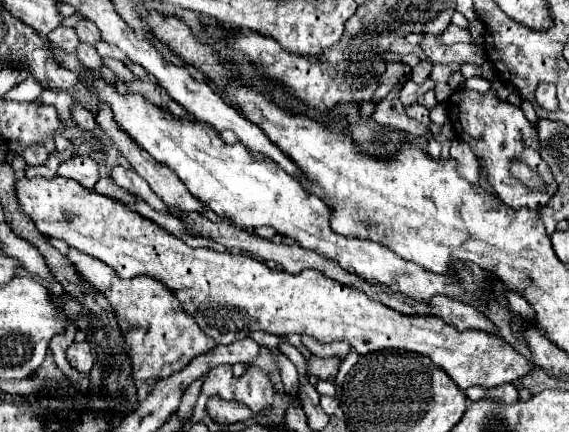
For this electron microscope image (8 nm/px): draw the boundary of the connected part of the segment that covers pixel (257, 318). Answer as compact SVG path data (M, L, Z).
M64 177L22 179L16 183L16 191L18 191L18 201L20 201L22 211L32 217L40 233L62 239L70 247L104 261L122 279L148 275L148 277L154 277L156 281L162 281L180 301L184 313L190 313L198 321L200 329L208 337L212 337L216 343L228 345L238 339L244 339L250 333L266 331L272 335L290 335L290 333L310 335L312 339L320 343L332 343L332 341L346 339L350 347L356 349L356 353L360 355L366 355L378 349L406 349L406 351L430 357L434 365L444 369L454 379L454 383L464 391L474 385L482 389L492 389L502 383L510 383L518 377L524 377L532 367L518 351L514 351L512 345L508 345L498 335L488 335L488 333L472 331L472 329L458 331L452 325L446 325L436 315L412 315L412 317L402 315L382 305L380 301L366 297L362 291L356 291L338 281L332 281L314 269L306 269L298 275L292 275L288 271L270 269L264 263L248 255L218 253L210 247L196 247L196 249L188 247L182 239L174 237L164 227L132 211L120 199L84 189L76 181L70 181Z

